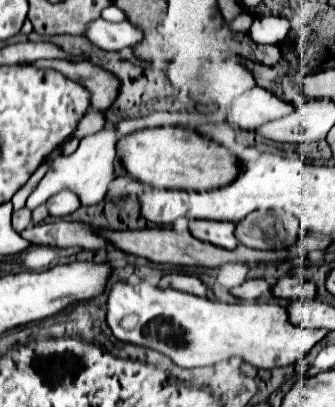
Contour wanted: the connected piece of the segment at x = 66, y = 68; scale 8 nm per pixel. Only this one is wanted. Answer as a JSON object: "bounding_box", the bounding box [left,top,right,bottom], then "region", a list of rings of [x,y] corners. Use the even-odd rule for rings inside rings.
{"bounding_box":[33,60,119,112],"region":[[[37,60],[33,66],[53,68],[71,80],[79,82],[91,92],[91,108],[105,112],[119,94],[119,80],[109,70],[95,66],[93,62],[65,62],[65,60]]]}

